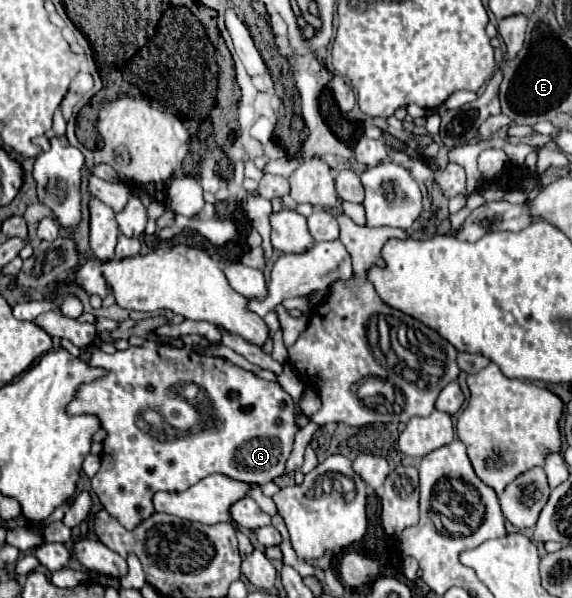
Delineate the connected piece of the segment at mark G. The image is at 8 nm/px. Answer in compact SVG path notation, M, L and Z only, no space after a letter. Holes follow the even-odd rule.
M200 335L178 337L182 347L172 345L168 341L170 337L164 339L164 343L144 339L142 345L130 345L128 349L112 355L106 355L92 345L84 347L82 353L90 353L92 365L106 367L110 371L108 385L82 385L78 389L78 397L68 405L70 415L92 413L100 417L102 427L108 433L104 439L100 471L92 477L92 489L108 513L126 529L134 529L140 521L154 513L152 495L156 491L182 491L212 473L222 473L244 483L270 483L284 473L284 463L292 451L294 435L298 431L294 399L280 387L278 381L260 379L252 371L240 369L226 357L206 355L206 349L218 347L220 343L210 343ZM186 383L204 391L204 407L190 403L180 395ZM156 413L160 419L152 421Z

